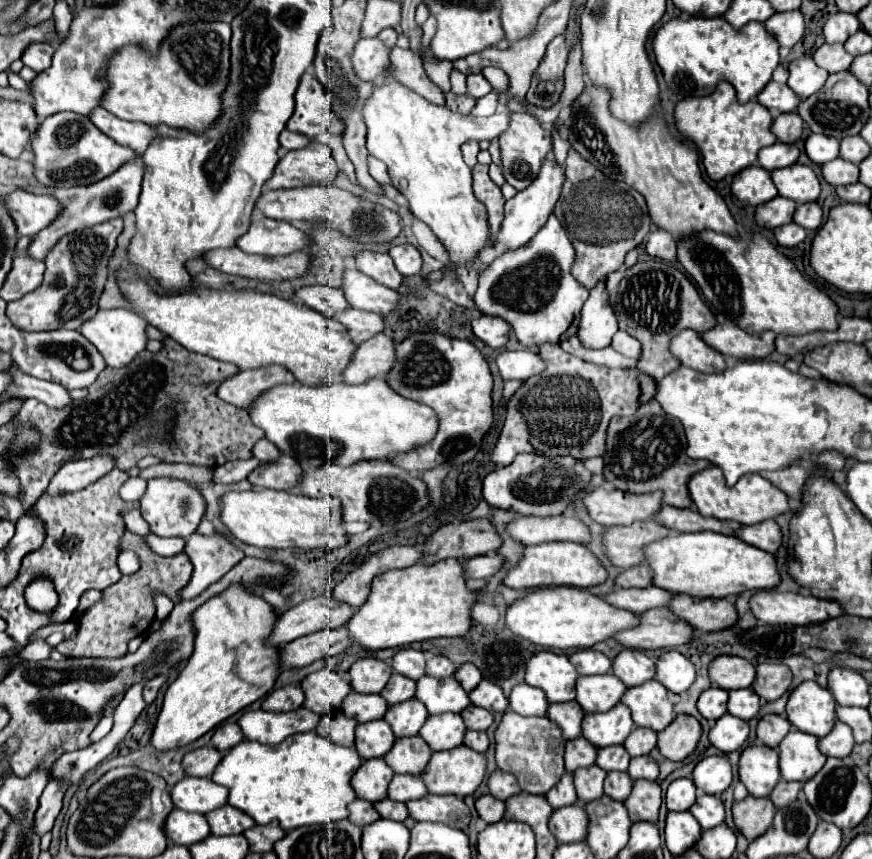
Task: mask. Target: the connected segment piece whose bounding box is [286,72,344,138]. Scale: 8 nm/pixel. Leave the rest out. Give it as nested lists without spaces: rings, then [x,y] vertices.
[[[304,72],[304,76],[300,78],[300,86],[294,94],[296,108],[286,128],[292,132],[300,132],[308,138],[316,138],[324,130],[342,134],[344,124],[334,118],[334,114],[330,112],[330,102],[324,100],[324,96],[326,92],[318,78],[314,74]]]

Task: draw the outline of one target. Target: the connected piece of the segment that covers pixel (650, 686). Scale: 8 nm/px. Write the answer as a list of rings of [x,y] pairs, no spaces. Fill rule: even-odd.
[[[658,680],[628,688],[620,702],[632,710],[632,720],[636,726],[652,728],[656,732],[664,730],[676,716],[668,690]]]

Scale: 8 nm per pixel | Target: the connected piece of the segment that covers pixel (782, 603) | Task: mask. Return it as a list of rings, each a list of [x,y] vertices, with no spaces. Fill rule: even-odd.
[[[758,592],[750,600],[750,608],[760,622],[782,626],[820,624],[844,614],[838,602],[794,592]]]

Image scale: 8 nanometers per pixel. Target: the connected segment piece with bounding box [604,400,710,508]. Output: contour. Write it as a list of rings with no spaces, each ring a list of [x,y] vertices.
[[[656,400],[640,406],[634,416],[612,418],[606,444],[608,452],[604,454],[604,476],[608,482],[612,482],[620,490],[634,494],[664,490],[664,504],[672,504],[676,508],[692,506],[692,498],[688,494],[688,480],[696,472],[710,466],[708,460],[688,458],[682,424],[674,416],[666,414]]]

